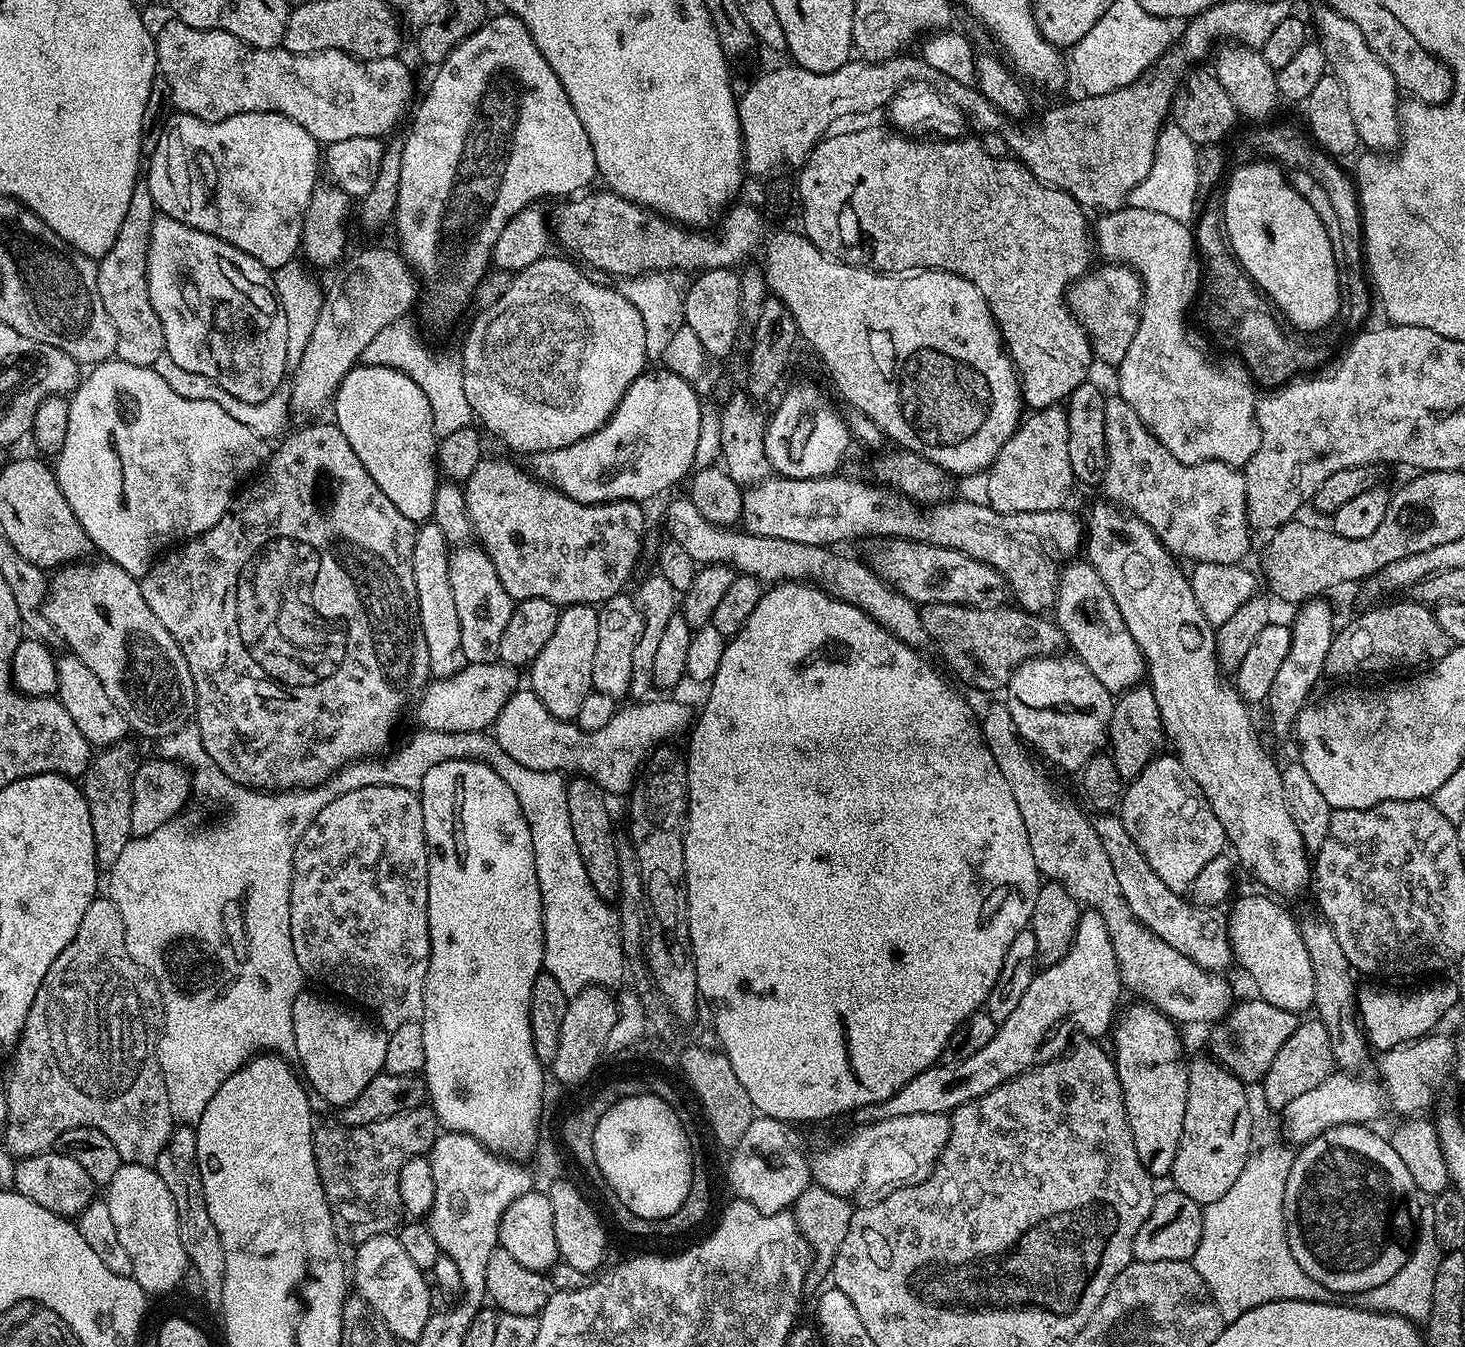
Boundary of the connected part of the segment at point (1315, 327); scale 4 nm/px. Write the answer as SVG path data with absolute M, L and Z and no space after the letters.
M1268 158L1252 162L1242 165L1233 176L1231 173L1226 180L1228 188L1223 189L1224 225L1232 253L1293 329L1319 333L1342 312L1338 272L1326 227L1314 206L1290 186L1279 163Z

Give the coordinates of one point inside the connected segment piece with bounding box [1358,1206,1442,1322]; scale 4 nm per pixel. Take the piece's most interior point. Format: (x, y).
(1408, 1294)

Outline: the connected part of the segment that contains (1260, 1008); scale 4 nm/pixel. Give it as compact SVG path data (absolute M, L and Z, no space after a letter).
M1259 998L1233 1003L1223 1020L1215 1025L1208 1036L1208 1048L1213 1057L1229 1072L1244 1081L1245 1085L1263 1081L1268 1072L1270 1062L1274 1062L1274 1054L1282 1050L1282 1042L1294 1034L1298 1023L1297 1013L1290 1010L1278 1010L1278 1006L1270 1006L1270 1002Z

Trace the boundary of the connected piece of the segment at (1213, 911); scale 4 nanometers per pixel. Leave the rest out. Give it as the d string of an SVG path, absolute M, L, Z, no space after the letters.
M1100 814L1095 817L1096 833L1100 835L1102 846L1110 858L1110 866L1114 866L1114 875L1118 877L1118 887L1122 890L1122 898L1126 898L1126 906L1162 942L1174 946L1186 958L1193 960L1198 966L1207 968L1209 972L1223 973L1224 968L1233 967L1234 957L1232 944L1228 940L1228 917L1220 908L1199 908L1188 903L1187 899L1178 898L1171 892L1166 882L1150 870L1150 862L1138 850L1134 838L1126 834L1126 826L1119 815Z

